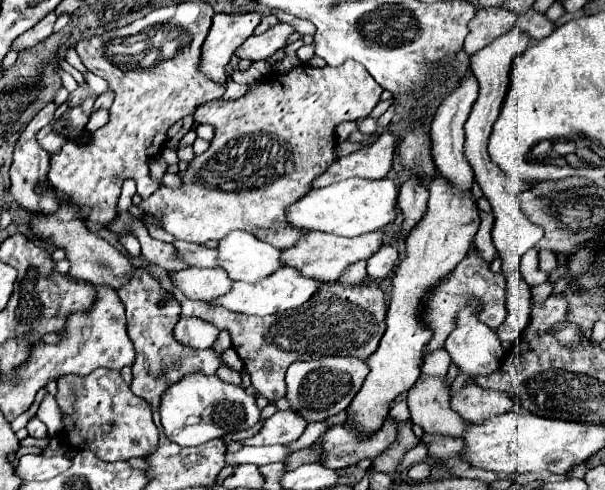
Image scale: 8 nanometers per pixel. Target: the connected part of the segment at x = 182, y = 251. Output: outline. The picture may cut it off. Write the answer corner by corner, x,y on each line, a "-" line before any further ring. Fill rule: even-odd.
175,240
173,248
177,250
177,256
183,262
187,262
189,266
197,266
197,268
215,268
217,266
217,250
215,248
181,242
181,240

